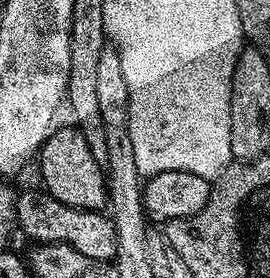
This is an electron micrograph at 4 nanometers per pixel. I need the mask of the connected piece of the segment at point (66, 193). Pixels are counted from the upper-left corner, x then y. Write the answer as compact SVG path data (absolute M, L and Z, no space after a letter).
M58 127L50 132L41 146L41 180L44 191L72 208L92 208L101 210L107 204L107 176L102 165L95 162L87 146L87 138L76 127Z

